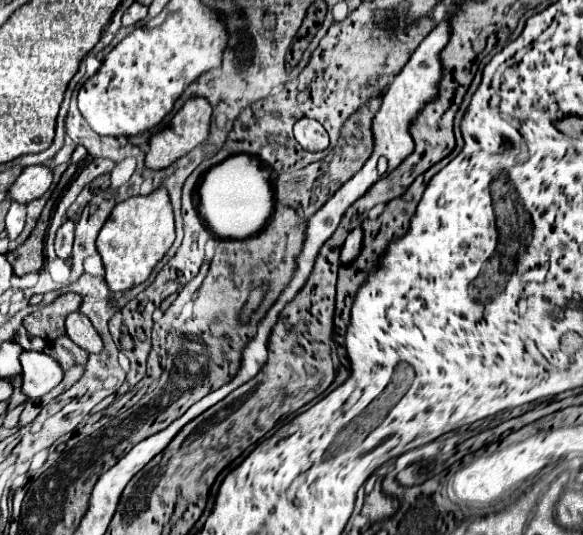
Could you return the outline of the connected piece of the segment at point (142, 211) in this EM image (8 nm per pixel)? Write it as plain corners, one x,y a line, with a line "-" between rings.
156,188
148,196
132,196
116,204
96,240
96,248
104,260
108,288
114,292
122,292
148,280
154,266
162,260
172,242
174,216
168,192
164,188

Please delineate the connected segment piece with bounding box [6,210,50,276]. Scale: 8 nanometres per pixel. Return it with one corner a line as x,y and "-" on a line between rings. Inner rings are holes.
46,210
38,218
38,224
34,226
28,240
22,246
18,246
16,250
6,254
16,276
38,272
42,268
42,264
44,264
44,234
48,230
48,222
50,222
50,212

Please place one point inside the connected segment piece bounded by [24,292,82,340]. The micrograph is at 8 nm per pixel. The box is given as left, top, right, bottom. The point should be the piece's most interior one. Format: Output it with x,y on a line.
48,322

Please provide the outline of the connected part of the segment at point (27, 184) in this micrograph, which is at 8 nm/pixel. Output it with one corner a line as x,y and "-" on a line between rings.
44,164
38,166
28,166
24,172
18,176
18,180
10,186
10,196
12,200
20,204
28,204
36,198
40,198
52,184
52,170

